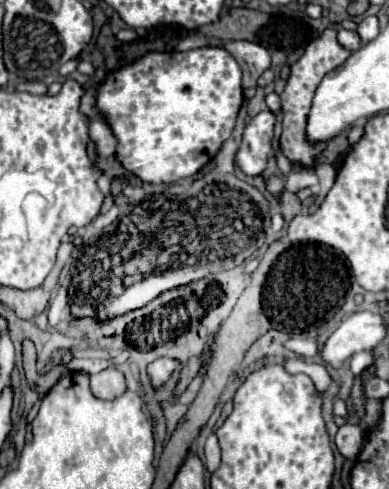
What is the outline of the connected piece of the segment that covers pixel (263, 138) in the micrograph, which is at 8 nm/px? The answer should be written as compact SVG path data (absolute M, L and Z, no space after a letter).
M261 111L247 123L243 131L243 145L235 157L247 175L261 175L267 167L267 157L273 151L273 127L275 115L271 111Z

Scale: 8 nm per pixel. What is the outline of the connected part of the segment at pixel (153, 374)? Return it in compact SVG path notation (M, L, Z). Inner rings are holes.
M157 359L157 361L153 361L149 365L149 369L147 369L153 387L163 385L171 377L171 373L173 373L175 367L177 367L177 361L173 361L173 359Z

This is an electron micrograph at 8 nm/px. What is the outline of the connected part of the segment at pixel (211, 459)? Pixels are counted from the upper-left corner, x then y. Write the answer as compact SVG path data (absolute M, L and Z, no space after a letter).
M209 435L205 443L205 467L209 473L213 473L219 467L219 463L221 463L221 449L219 449L217 437Z

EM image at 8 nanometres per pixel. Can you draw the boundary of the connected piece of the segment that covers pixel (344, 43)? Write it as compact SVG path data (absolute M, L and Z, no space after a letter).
M339 29L337 31L337 41L341 47L349 49L349 51L357 51L361 47L361 41L359 41L359 35L355 31L347 31L347 29Z

